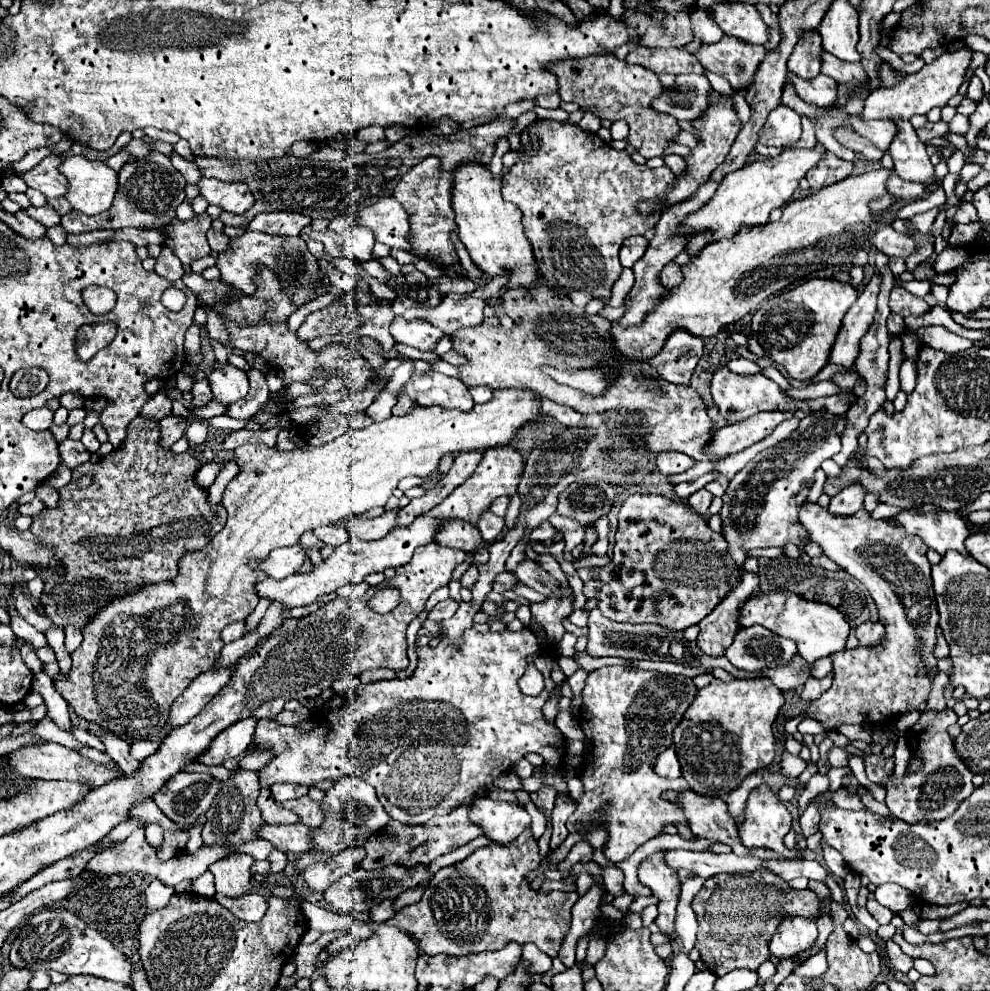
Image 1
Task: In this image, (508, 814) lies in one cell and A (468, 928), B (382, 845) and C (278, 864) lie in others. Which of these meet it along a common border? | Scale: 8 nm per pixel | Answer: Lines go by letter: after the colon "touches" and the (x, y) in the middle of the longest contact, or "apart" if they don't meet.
A: touches (512, 840)
B: touches (473, 821)
C: apart

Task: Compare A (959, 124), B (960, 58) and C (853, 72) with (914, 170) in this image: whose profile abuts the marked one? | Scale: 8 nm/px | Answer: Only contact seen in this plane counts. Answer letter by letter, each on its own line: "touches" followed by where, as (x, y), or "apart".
A: apart
B: touches (902, 119)
C: apart

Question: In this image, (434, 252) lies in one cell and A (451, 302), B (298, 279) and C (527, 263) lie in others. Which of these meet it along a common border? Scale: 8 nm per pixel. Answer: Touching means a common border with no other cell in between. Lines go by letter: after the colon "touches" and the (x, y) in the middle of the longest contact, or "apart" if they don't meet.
A: apart
B: apart
C: touches (451, 203)

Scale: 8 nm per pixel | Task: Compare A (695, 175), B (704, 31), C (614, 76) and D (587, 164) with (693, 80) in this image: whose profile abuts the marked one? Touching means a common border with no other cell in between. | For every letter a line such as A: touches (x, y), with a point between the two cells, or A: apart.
A: touches (705, 107)
B: apart
C: touches (658, 110)
D: apart

